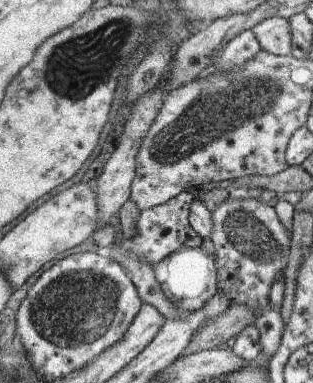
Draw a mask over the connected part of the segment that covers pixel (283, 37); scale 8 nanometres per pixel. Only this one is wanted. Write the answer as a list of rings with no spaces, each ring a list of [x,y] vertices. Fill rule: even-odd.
[[[275,16],[254,25],[262,50],[278,56],[292,55],[292,27],[287,18]]]

